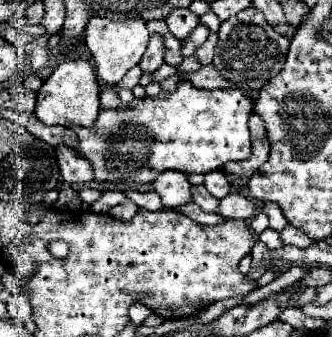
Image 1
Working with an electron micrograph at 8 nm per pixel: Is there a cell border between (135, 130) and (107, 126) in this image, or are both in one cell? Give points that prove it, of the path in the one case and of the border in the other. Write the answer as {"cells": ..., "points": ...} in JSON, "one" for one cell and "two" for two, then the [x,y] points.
{"cells":"one","points":[[121,132]]}

